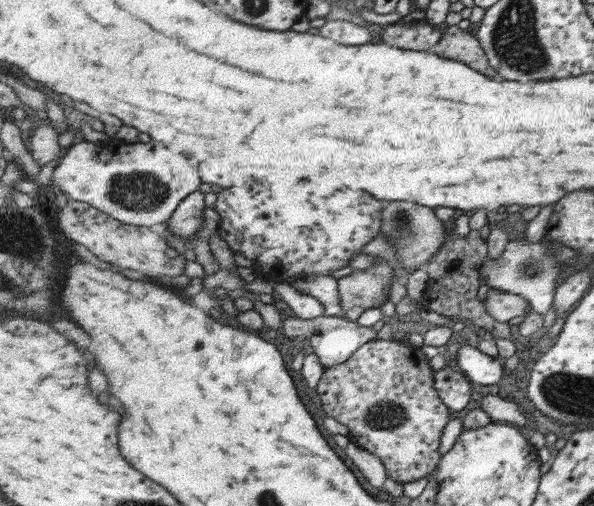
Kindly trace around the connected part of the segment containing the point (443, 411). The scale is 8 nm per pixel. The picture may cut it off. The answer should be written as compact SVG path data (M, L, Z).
M377 338L369 341L359 347L346 361L324 369L317 385L316 392L320 396L325 414L336 419L341 425L345 425L350 429L348 438L352 439L357 447L374 454L382 461L389 479L403 484L421 480L422 478L429 478L436 470L443 456L443 454L439 452L439 448L441 448L441 444L443 444L442 438L446 431L446 427L449 425L449 408L445 406L443 399L439 396L435 388L435 372L429 367L429 359L423 354L421 347L410 346L408 343L401 340L379 340Z

